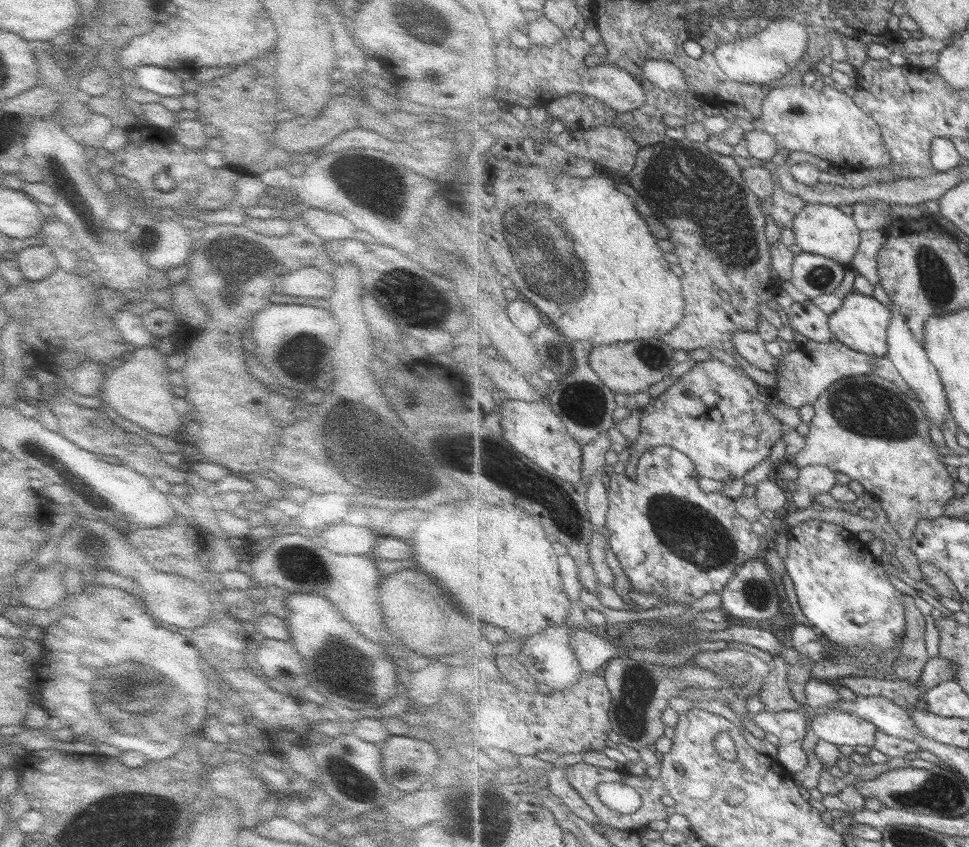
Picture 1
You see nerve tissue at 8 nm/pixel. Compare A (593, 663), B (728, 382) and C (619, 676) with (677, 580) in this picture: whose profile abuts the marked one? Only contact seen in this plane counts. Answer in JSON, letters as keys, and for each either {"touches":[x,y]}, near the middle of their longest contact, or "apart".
{"A":"apart","B":{"touches":[676,449]},"C":"apart"}

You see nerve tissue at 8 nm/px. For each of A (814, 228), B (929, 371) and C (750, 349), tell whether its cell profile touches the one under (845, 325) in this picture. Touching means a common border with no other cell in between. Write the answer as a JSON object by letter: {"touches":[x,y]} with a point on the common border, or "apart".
{"A":"apart","B":{"touches":[887,332]},"C":"apart"}

